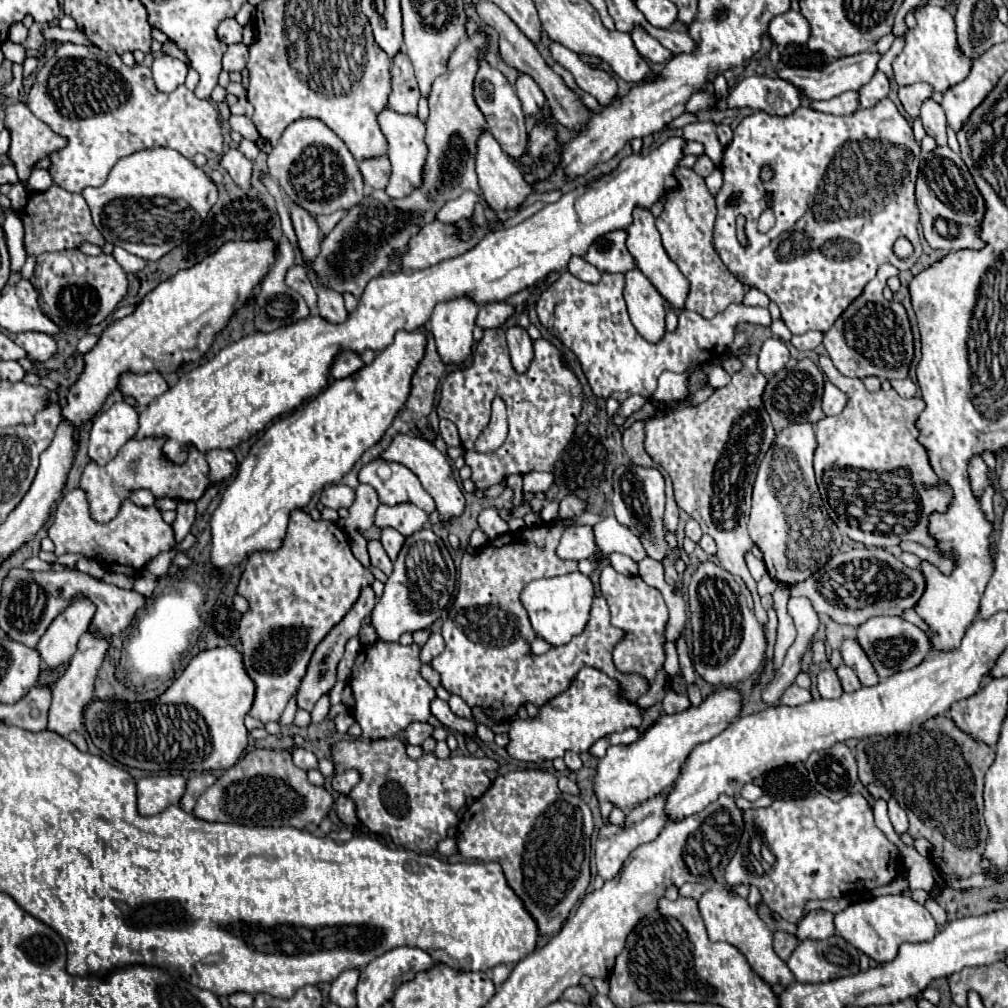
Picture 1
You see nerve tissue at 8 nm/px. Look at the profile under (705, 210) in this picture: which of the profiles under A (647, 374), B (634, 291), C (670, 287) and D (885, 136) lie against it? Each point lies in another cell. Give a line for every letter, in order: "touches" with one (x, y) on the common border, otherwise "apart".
A: touches (715, 314)
B: apart
C: touches (673, 262)
D: touches (716, 251)

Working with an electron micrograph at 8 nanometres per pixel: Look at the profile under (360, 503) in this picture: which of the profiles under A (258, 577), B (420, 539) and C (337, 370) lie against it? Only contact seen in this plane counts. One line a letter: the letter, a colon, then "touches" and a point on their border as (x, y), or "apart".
A: touches (342, 529)
B: apart
C: apart

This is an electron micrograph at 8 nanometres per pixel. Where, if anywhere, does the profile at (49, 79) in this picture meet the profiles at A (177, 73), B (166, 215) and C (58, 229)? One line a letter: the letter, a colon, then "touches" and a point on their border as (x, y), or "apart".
A: touches (158, 88)
B: touches (135, 152)
C: touches (66, 190)

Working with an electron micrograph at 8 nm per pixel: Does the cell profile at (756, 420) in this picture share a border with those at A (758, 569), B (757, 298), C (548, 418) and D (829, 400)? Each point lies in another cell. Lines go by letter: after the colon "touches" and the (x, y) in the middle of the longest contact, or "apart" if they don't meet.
A: touches (748, 567)
B: apart
C: apart
D: apart

